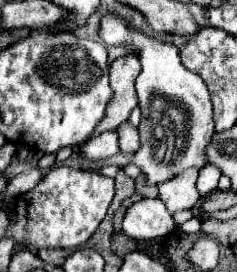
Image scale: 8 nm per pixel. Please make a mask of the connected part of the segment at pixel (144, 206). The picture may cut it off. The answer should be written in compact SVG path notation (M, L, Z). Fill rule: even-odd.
M143 198L131 204L123 218L123 232L135 240L163 238L175 230L175 222L159 198Z

